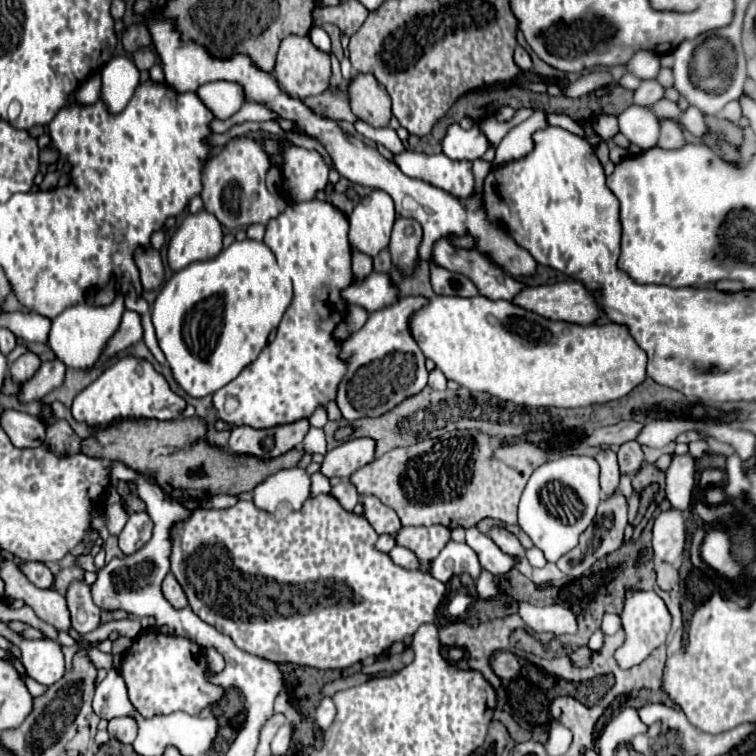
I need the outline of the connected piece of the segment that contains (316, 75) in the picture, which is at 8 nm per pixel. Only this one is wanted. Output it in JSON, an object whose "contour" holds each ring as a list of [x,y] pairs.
{"contour":[[[291,35],[287,39],[283,39],[279,53],[277,53],[277,65],[273,71],[275,79],[279,81],[279,85],[293,97],[305,99],[311,95],[319,95],[321,91],[327,89],[329,85],[329,77],[331,77],[331,61],[327,53],[321,53],[319,49],[313,47],[313,43],[309,41],[309,37],[297,37]]]}

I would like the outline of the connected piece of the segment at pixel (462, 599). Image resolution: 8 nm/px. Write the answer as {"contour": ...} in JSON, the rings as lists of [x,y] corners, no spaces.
{"contour":[[[456,593],[447,605],[447,612],[452,618],[459,618],[465,614],[468,604],[475,601],[475,596]]]}

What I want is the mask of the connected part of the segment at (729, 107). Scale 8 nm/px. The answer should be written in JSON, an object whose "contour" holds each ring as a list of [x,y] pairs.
{"contour":[[[731,101],[731,103],[727,103],[727,105],[723,107],[723,111],[721,111],[721,117],[723,117],[723,119],[729,119],[731,123],[739,123],[739,119],[743,117],[739,101]]]}

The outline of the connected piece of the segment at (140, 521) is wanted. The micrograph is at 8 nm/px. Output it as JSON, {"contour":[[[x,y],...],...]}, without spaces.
{"contour":[[[131,513],[127,525],[119,533],[119,549],[125,555],[133,555],[143,549],[153,535],[153,521],[147,513]]]}

